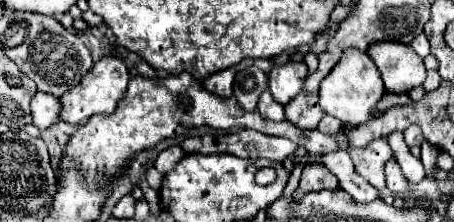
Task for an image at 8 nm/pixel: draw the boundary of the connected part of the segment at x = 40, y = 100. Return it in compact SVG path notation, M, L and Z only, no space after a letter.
M35 93L31 99L31 115L33 115L33 125L37 129L49 129L55 123L59 123L59 99L47 93Z

